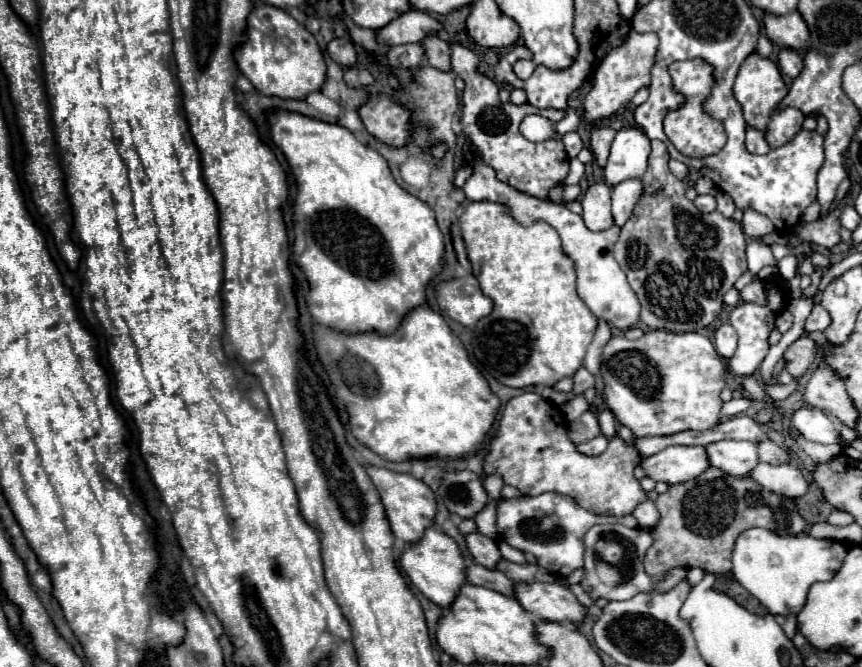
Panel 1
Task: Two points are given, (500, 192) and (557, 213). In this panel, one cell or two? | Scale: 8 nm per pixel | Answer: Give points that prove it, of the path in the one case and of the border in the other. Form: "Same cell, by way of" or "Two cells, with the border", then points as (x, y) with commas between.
Same cell, by way of (542, 212)

